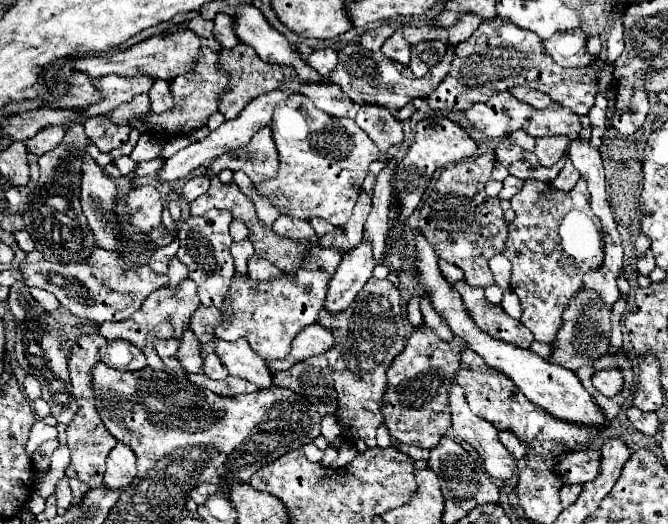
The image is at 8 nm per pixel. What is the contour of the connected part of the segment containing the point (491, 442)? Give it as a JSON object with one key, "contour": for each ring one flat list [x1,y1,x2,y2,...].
{"contour":[[454,384,450,390,450,408,452,408,452,428,458,440,472,444,484,460,486,472,498,480,510,480,518,468,512,454,500,444,498,430,470,412,464,398,464,390]]}

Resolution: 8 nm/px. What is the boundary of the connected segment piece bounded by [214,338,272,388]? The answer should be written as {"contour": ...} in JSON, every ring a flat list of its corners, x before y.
{"contour":[[238,338,234,342,216,340,214,342,214,354,222,360,222,364,228,368,232,376,244,378,258,388,272,386,272,374,266,366,266,362,250,348,246,338]]}

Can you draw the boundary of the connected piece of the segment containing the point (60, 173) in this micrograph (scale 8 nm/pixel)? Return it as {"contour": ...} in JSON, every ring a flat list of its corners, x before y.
{"contour":[[82,124,70,126,62,142,56,146,56,150,50,150,40,156,40,178,36,182,34,192,30,194,30,200,26,204,26,210,22,214,26,222,26,232,34,240,36,250,52,262,60,264,74,264,78,262,78,252,92,252,94,250,94,238,92,230,88,226,86,216,80,208,80,156,86,152,88,136,84,132]]}

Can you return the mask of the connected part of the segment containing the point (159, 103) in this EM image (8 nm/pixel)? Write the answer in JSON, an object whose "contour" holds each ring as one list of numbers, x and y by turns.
{"contour":[[156,80,154,86,148,90,148,98,150,98,152,110,154,110,156,114,162,114,162,112,170,110,172,100,170,100,170,88,168,88,168,82]]}

